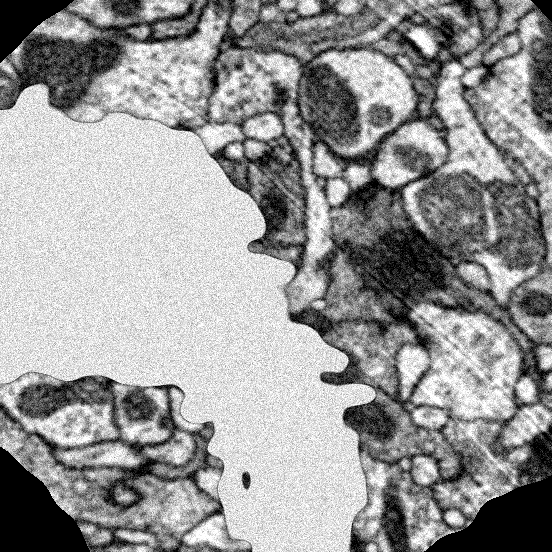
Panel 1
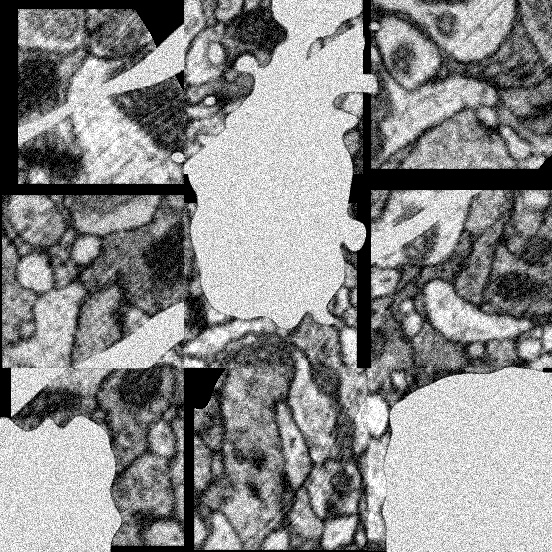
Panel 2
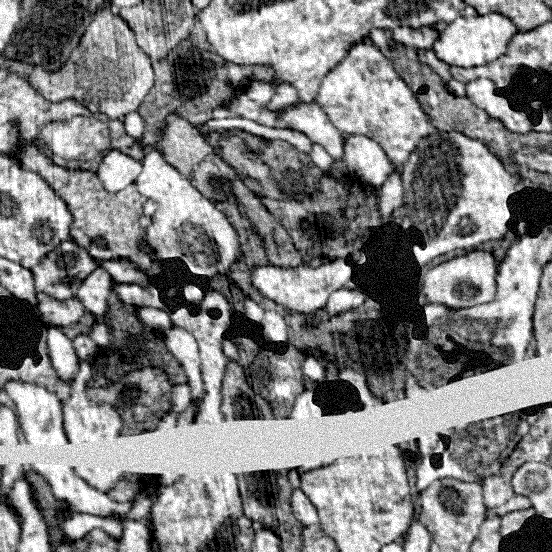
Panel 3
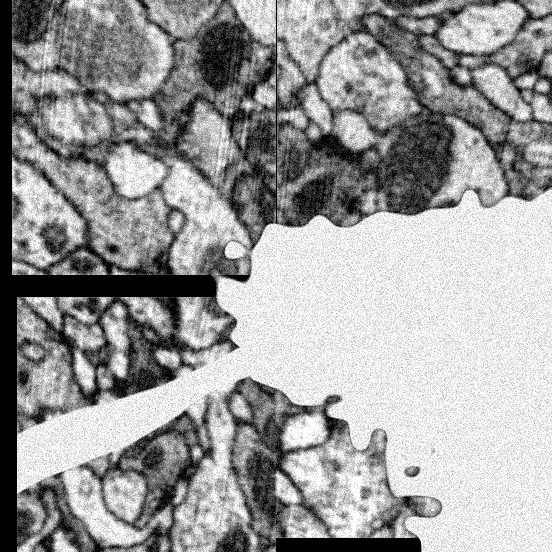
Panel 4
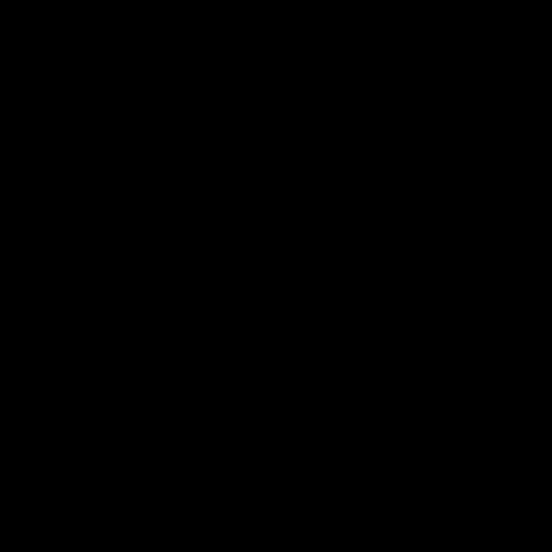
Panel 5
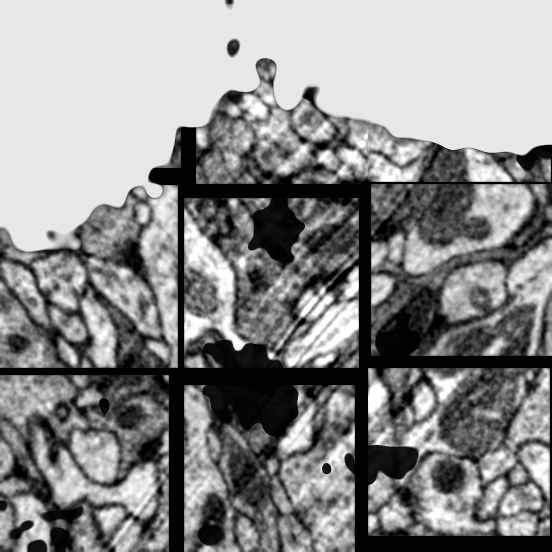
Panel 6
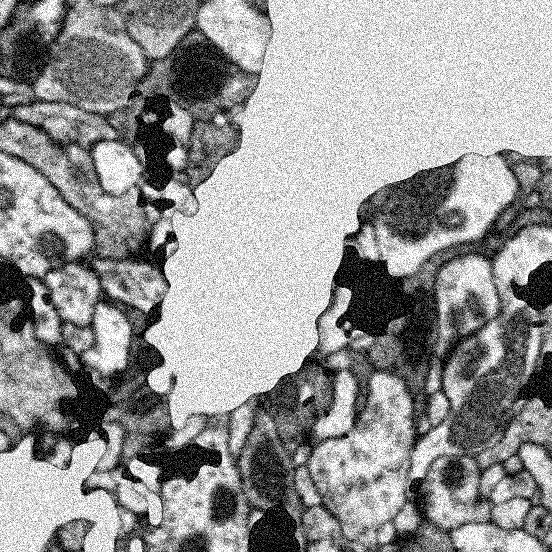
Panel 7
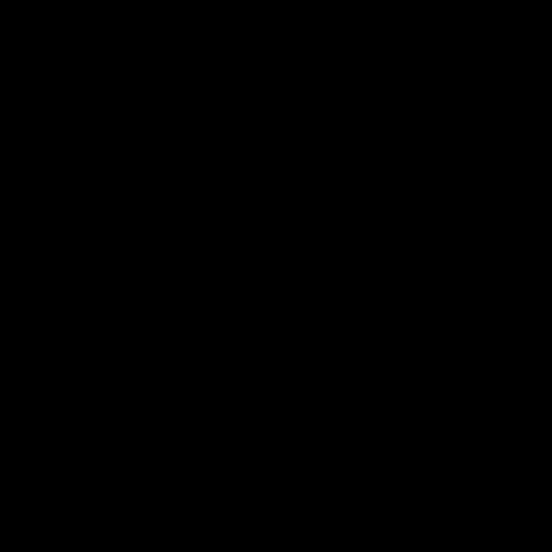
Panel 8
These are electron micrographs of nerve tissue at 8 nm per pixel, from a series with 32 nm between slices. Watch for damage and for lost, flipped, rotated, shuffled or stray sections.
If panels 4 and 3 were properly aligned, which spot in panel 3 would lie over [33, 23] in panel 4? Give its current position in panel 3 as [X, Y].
[56, 57]

